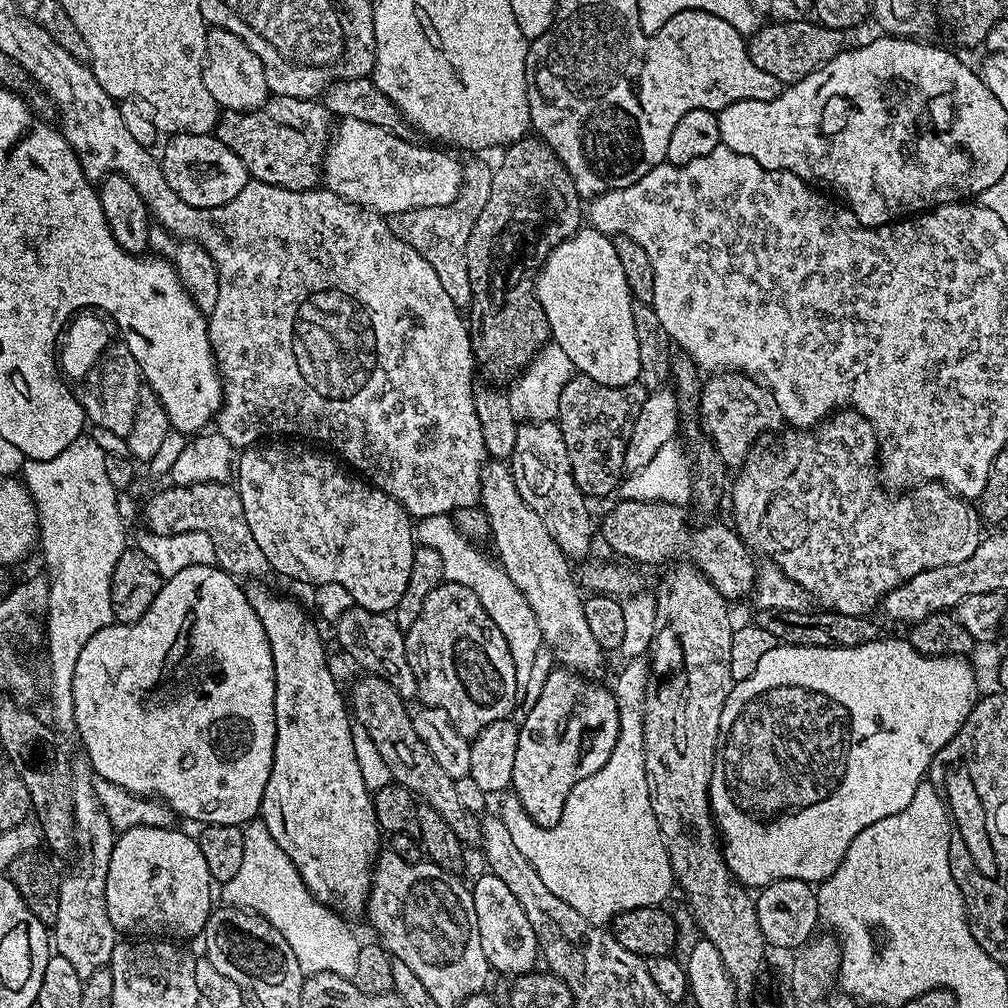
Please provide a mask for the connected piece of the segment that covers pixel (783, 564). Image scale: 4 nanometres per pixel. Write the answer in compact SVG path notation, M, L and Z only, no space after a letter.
M837 410L828 417L827 420L820 421L815 428L811 430L784 430L779 433L777 444L772 444L765 450L764 456L749 455L744 461L740 472L736 476L736 481L731 481L730 492L732 488L732 516L734 527L740 533L744 543L748 545L753 553L761 552L764 558L771 563L777 564L803 592L808 593L817 605L833 612L842 614L854 614L863 616L871 613L871 608L881 603L884 597L890 595L902 582L914 578L914 574L922 574L926 570L934 570L934 566L954 566L958 562L966 562L974 550L978 550L982 539L982 517L975 507L962 496L957 496L955 492L946 487L945 484L933 484L925 482L915 490L907 494L900 494L893 498L878 483L878 445L876 442L876 431L870 426L870 422L862 414L854 410Z

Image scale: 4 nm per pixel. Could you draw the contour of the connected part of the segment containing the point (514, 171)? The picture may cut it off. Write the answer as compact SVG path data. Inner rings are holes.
M529 134L509 144L502 156L504 161L497 163L492 173L490 198L486 198L486 206L482 206L482 214L478 214L474 230L470 230L470 242L466 242L466 270L470 270L472 287L472 303L466 320L468 333L472 335L472 354L479 371L484 371L488 379L485 381L496 386L515 381L537 352L549 343L546 314L536 297L536 273L547 256L582 227L582 198L576 193L566 166L562 166L547 142Z

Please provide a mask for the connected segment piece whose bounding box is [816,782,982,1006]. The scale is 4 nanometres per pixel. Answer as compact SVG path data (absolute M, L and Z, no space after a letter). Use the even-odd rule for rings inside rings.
M921 782L919 786L914 790L914 798L910 798L910 806L906 806L906 810L898 810L898 814L890 814L890 818L882 818L878 822L874 822L870 826L866 826L866 830L862 830L862 834L858 834L858 838L854 838L854 842L850 842L850 850L846 850L846 854L842 858L842 862L838 866L838 870L834 870L834 874L830 878L820 881L816 888L816 901L818 902L818 914L825 929L831 930L836 939L840 942L840 948L850 948L846 952L846 956L842 956L842 962L840 963L840 975L838 977L839 991L844 992L847 996L851 996L853 1000L857 1002L863 1002L865 1000L868 1004L877 1004L877 1006L883 1006L886 1002L894 1002L894 962L890 960L892 956L892 950L896 948L914 948L914 954L916 954L916 946L920 946L922 950L918 950L922 956L928 956L928 948L930 944L916 944L918 940L920 942L950 942L950 946L946 948L956 948L958 952L966 952L966 960L970 960L968 952L980 952L982 946L978 946L978 942L974 942L972 937L972 931L968 925L968 911L964 905L964 895L958 890L958 886L954 882L954 874L952 873L952 867L950 866L950 858L954 852L954 828L950 823L950 817L948 815L948 805L942 795L941 789L932 782ZM872 922L876 924L886 924L888 928L888 942L886 946L882 948L882 956L878 954L872 954L870 950L870 934L868 934L868 928L872 926Z

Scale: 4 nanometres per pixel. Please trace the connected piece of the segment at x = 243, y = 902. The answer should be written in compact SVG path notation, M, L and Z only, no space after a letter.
M257 818L249 820L243 825L244 841L246 846L242 849L242 866L238 874L230 878L219 889L220 896L225 905L230 908L245 908L248 912L258 914L286 938L290 950L298 958L298 966L302 966L305 974L314 972L331 972L339 976L352 977L358 967L358 950L361 941L356 940L347 919L339 912L332 911L322 902L310 894L306 882L302 882L302 874L290 862L286 850L274 842L270 830L264 821Z

